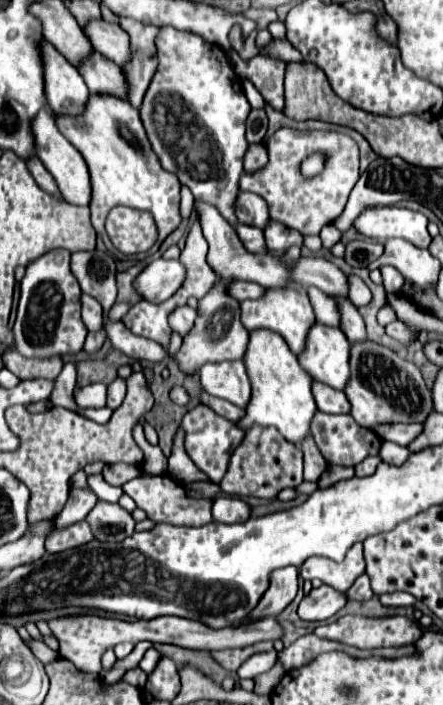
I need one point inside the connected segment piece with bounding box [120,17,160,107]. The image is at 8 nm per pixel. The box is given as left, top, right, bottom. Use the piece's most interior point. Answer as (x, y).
(144, 55)

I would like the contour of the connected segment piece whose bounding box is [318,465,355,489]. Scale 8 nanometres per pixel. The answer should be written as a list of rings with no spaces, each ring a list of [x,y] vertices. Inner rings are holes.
[[[330,465],[328,467],[328,471],[324,473],[324,477],[318,481],[318,488],[326,489],[331,487],[332,485],[326,485],[328,481],[341,481],[350,479],[355,476],[354,467],[342,467],[337,465]],[[329,473],[329,475],[328,475]]]

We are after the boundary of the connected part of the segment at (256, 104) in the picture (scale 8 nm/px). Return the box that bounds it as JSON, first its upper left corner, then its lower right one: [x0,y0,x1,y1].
[242,79,266,109]

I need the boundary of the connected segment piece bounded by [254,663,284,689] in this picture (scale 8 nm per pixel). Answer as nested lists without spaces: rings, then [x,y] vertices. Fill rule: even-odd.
[[[276,663],[276,667],[274,667],[272,671],[268,671],[268,673],[264,673],[264,675],[258,675],[258,677],[254,679],[256,689],[274,689],[274,687],[280,683],[282,675],[284,675],[284,669],[282,669],[280,663]]]

